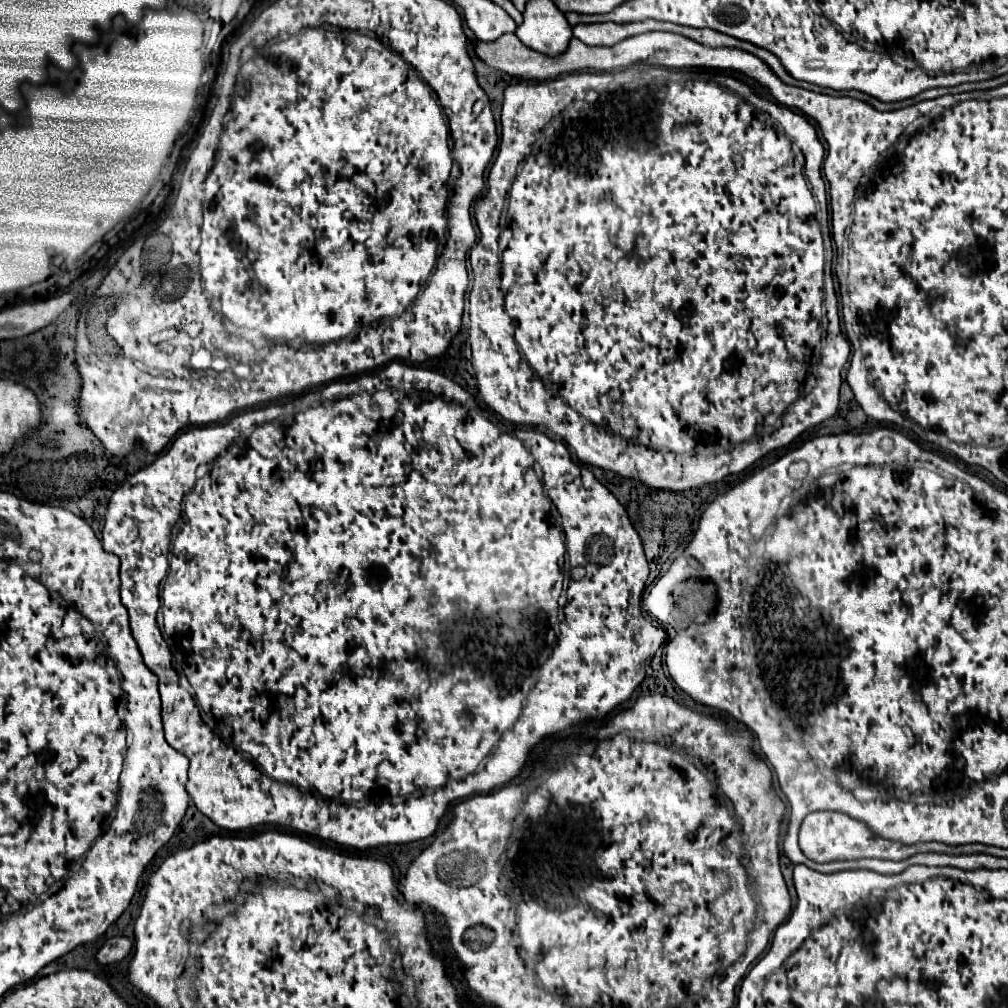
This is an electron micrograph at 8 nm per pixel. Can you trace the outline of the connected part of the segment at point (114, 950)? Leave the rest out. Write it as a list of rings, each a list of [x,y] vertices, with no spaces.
[[[113,936],[113,938],[105,940],[105,944],[97,950],[95,960],[101,966],[107,966],[107,964],[123,960],[129,954],[129,950],[131,950],[131,940],[129,938],[125,938],[125,936]]]

